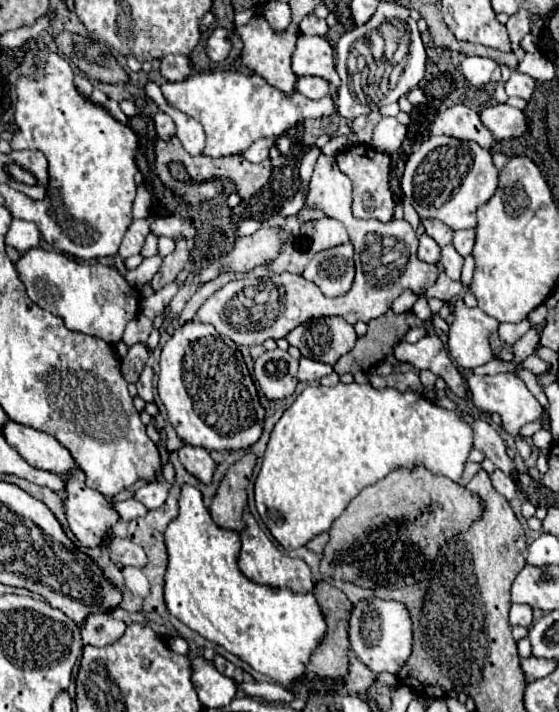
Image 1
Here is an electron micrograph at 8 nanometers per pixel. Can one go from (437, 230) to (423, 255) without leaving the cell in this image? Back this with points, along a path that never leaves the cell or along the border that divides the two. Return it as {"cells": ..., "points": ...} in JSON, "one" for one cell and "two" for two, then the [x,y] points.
{"cells":"two","points":[[425,234],[428,235],[428,237],[434,239],[434,241],[436,241],[436,243],[441,248]]}

